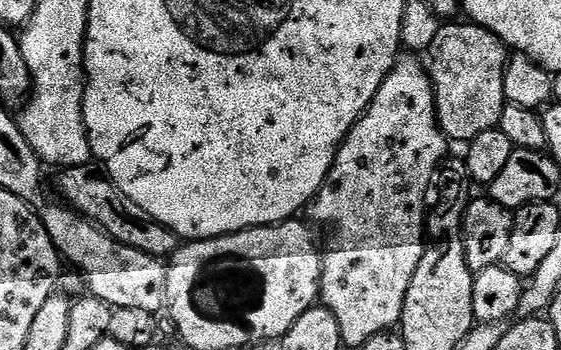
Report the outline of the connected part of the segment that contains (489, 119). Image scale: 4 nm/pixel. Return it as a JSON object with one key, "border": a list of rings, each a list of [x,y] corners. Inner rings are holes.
{"border":[[[463,22],[441,23],[433,44],[426,51],[426,67],[432,80],[432,89],[436,95],[436,117],[449,141],[467,142],[478,138],[478,134],[486,134],[486,130],[494,130],[500,126],[502,110],[506,103],[506,66],[510,59],[509,49],[490,30],[481,24]]]}

